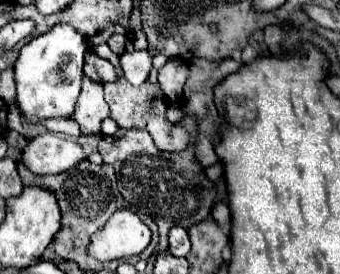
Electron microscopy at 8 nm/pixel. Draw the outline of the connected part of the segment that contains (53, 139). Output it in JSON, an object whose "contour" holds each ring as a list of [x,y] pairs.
{"contour":[[[45,133],[33,137],[23,149],[23,163],[37,175],[57,175],[87,159],[85,149],[73,141]]]}

